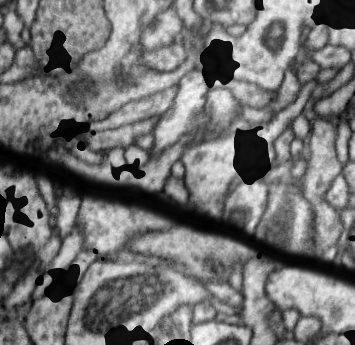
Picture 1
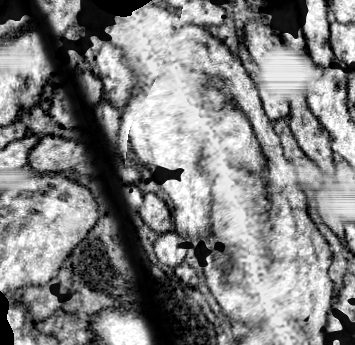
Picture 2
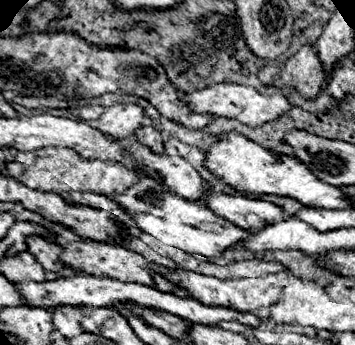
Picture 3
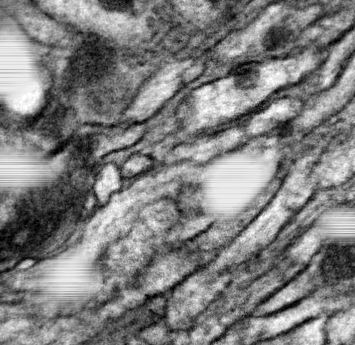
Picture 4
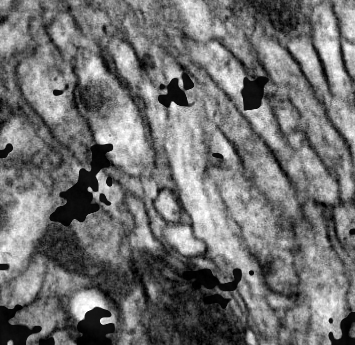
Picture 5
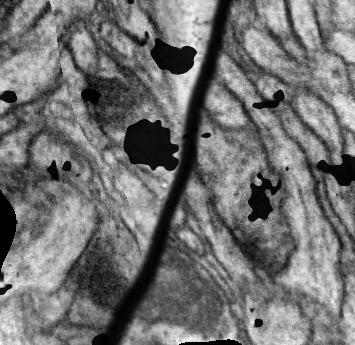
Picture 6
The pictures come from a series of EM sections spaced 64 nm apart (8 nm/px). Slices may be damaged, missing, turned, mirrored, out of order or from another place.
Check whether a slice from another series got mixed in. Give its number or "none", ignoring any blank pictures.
1

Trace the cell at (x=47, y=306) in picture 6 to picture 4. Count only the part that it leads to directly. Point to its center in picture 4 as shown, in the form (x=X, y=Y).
(x=34, y=24)

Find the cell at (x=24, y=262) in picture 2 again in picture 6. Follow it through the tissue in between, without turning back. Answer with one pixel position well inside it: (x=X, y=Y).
(x=47, y=229)

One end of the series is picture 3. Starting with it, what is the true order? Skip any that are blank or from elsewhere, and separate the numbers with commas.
3, 4, 5, 2, 6

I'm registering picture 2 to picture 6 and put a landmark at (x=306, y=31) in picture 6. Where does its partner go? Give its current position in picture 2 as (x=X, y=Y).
(x=315, y=32)

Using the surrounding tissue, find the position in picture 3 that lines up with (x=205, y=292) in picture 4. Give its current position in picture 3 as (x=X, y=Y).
(x=114, y=270)

